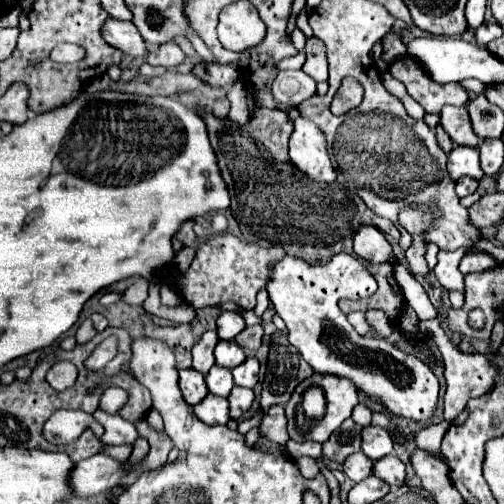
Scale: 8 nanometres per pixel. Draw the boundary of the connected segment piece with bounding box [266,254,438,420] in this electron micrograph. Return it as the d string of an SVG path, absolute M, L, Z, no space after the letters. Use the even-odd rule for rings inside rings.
M286 254L272 264L272 274L266 284L276 312L286 322L290 344L300 350L316 372L352 380L358 390L378 400L390 414L430 420L438 402L438 378L430 366L416 354L406 352L398 342L392 344L386 338L358 336L338 306L340 299L362 299L374 294L377 288L368 268L350 254L336 254L324 266L312 266L302 258Z

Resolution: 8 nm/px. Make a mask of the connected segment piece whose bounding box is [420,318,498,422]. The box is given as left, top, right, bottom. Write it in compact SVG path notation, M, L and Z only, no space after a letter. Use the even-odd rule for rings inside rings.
M432 318L432 320L424 320L420 322L420 332L426 332L430 336L430 340L438 346L438 350L442 352L442 358L444 358L444 376L446 382L448 382L448 388L446 388L446 396L444 396L444 418L448 422L452 422L466 406L466 402L470 398L476 398L476 396L482 396L484 392L488 392L492 386L494 386L494 376L496 376L496 366L484 356L484 354L471 354L461 352L457 346L454 346L442 328L438 328L440 322L438 318Z

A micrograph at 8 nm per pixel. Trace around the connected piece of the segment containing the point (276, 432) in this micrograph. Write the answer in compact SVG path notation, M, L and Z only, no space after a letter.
M270 406L262 424L260 424L260 430L264 434L264 438L284 446L290 438L288 438L288 430L286 430L286 412L284 412L284 406Z

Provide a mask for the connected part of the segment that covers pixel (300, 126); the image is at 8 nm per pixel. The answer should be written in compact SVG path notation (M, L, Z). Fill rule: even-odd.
M308 118L294 120L288 158L300 172L310 176L312 180L326 184L336 180L336 172L326 150L326 138L322 130L318 130L318 126Z

